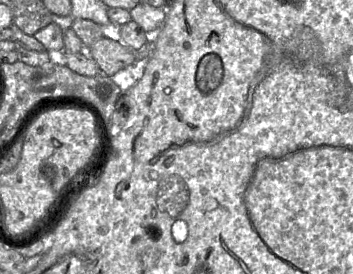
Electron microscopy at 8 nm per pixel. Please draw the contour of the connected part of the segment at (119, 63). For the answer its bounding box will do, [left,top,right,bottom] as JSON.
[85,37,135,76]

